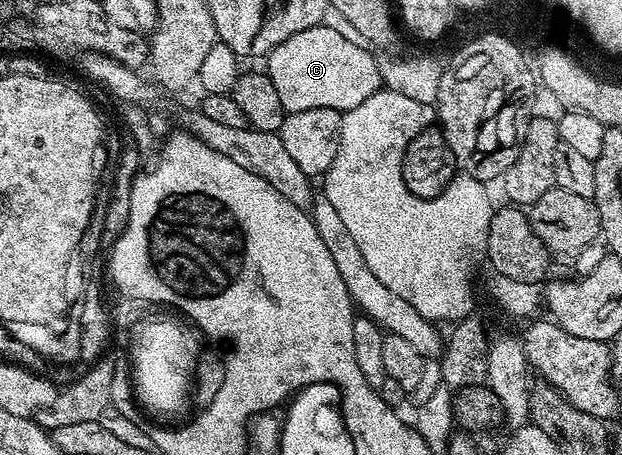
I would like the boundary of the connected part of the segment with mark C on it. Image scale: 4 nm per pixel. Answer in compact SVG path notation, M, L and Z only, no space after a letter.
M319 25L304 29L276 45L265 60L264 71L272 85L276 85L276 97L280 97L283 112L327 107L345 113L356 109L360 101L372 97L383 86L378 71L379 60L369 53L349 34Z

